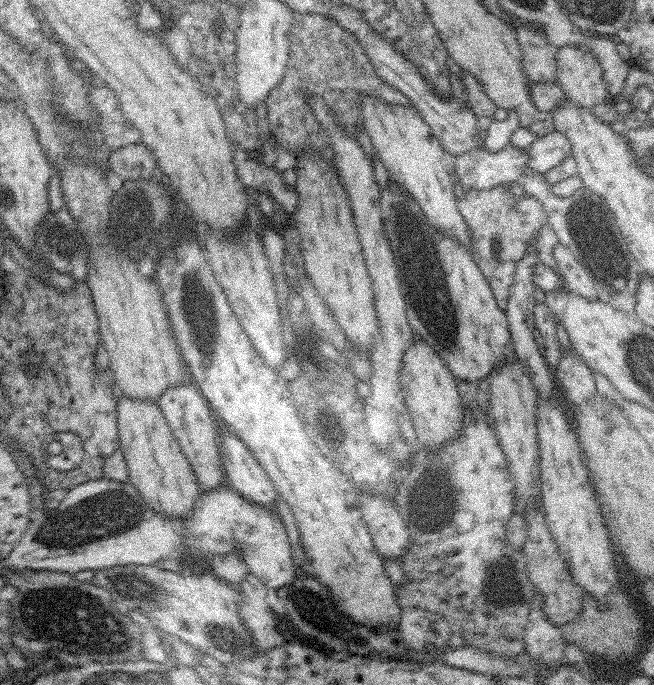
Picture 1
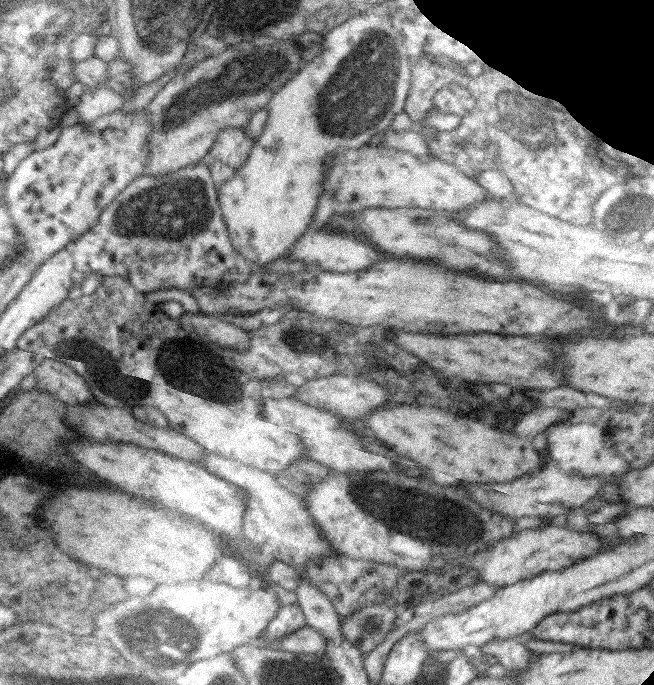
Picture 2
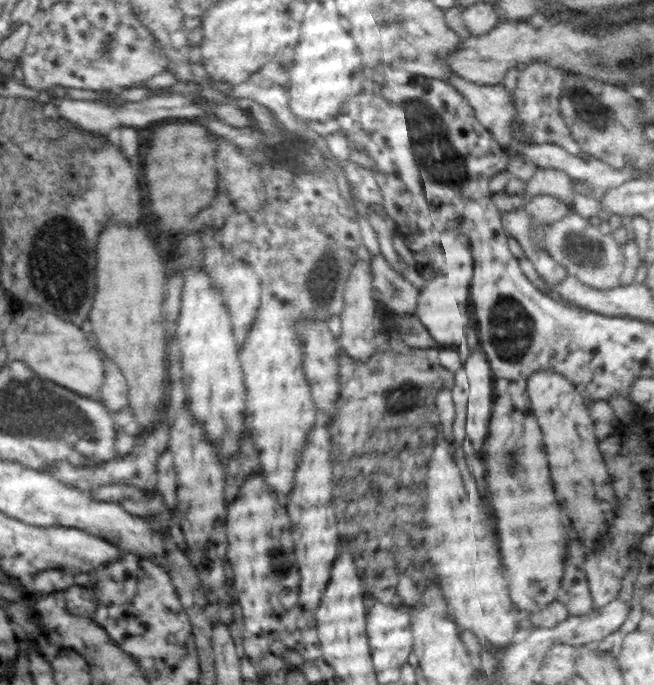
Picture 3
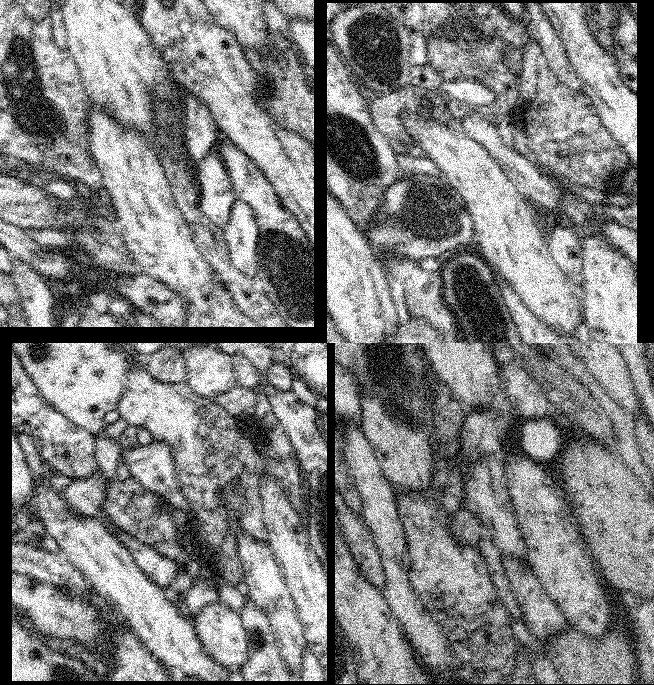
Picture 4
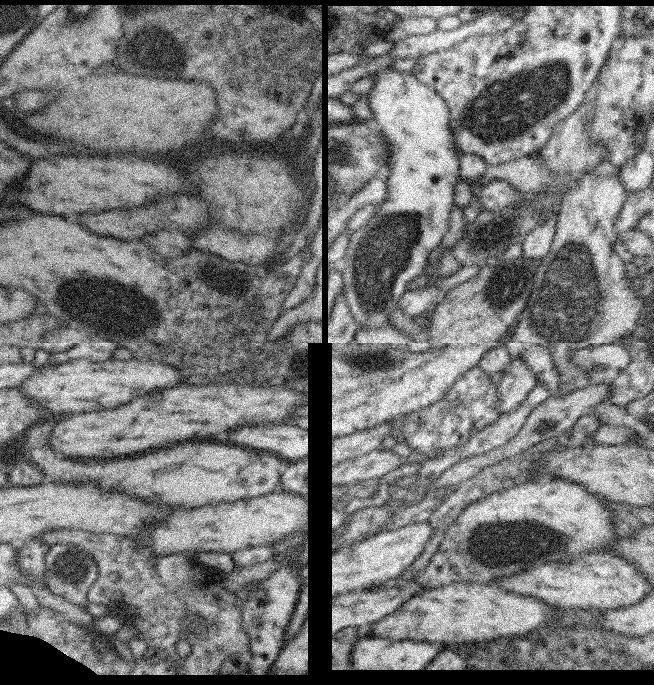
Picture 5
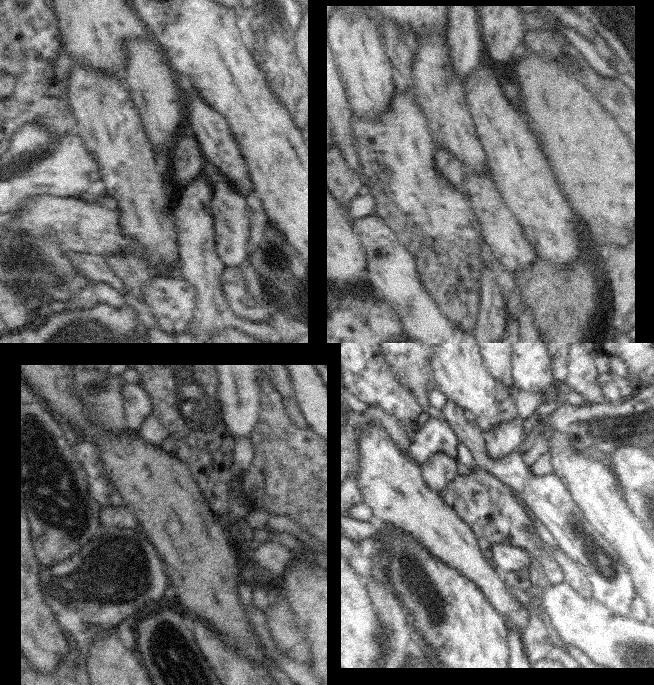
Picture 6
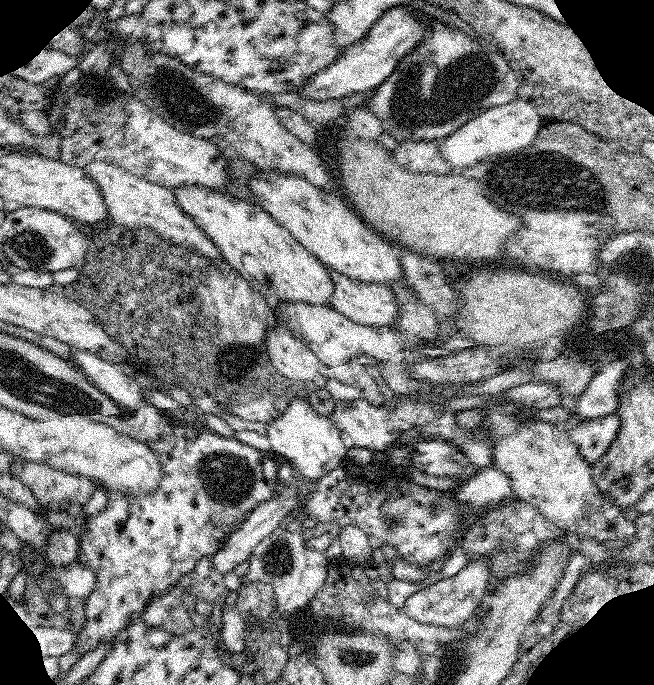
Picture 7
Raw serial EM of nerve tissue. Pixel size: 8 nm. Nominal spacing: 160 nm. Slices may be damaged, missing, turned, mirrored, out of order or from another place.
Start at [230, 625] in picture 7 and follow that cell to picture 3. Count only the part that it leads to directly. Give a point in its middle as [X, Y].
[598, 260]

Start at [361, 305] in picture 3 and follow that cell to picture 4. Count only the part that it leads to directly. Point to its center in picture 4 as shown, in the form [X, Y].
[357, 535]

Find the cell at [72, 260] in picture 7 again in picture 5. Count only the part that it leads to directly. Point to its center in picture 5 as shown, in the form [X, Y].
[373, 654]

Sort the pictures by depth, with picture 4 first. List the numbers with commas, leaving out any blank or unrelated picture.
4, 6, 1, 2, 5, 3, 7

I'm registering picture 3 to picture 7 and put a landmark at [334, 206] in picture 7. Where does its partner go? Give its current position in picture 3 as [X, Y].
[191, 426]

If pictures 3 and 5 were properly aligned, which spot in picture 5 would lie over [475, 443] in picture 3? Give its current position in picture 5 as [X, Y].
[205, 434]

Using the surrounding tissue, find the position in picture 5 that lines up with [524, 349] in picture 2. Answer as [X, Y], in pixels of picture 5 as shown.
[128, 400]

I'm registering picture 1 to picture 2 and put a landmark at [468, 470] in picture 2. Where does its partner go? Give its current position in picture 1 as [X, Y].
[336, 176]

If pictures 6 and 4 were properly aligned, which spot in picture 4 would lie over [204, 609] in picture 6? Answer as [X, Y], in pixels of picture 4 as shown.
[499, 235]

